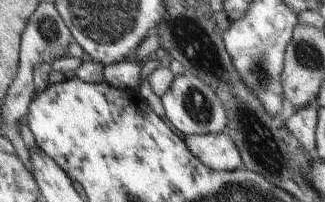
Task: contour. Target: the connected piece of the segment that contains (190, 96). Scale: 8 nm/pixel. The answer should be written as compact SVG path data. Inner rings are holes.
M190 73L174 76L170 91L164 93L163 101L168 121L182 135L222 134L228 126L228 116L220 97L202 79Z

